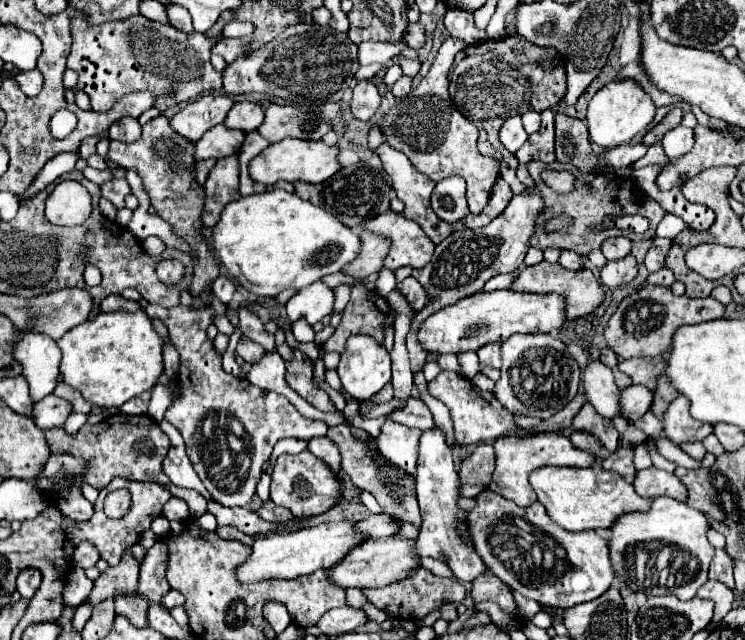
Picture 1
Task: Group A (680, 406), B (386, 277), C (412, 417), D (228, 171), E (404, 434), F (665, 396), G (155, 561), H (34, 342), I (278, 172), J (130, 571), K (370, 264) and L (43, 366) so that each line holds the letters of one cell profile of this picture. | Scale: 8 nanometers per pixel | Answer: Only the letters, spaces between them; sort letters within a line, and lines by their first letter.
A
B
C
D
E
F
G
H L
I
J
K

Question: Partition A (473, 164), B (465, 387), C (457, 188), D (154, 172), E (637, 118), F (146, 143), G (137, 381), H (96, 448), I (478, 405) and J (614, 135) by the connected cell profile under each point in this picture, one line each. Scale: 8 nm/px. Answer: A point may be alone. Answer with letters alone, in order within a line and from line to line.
A
B I
C
D F
E J
G
H

